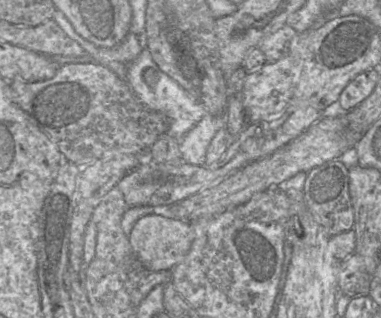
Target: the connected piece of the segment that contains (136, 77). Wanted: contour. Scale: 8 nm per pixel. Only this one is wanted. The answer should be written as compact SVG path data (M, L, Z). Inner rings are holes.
M144 48L137 58L127 65L127 82L144 106L160 111L170 119L167 134L178 140L181 140L207 114L207 111L194 101L176 81L158 69L147 48ZM147 69L153 69L155 72L156 83L154 87L145 80L144 73Z

